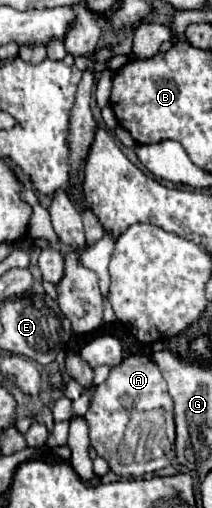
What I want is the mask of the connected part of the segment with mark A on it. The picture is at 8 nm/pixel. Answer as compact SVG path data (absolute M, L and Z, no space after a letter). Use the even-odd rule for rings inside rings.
M128 356L122 360L120 366L114 366L110 370L110 376L106 378L104 384L100 384L94 392L94 400L90 404L90 410L86 412L86 422L90 426L90 442L94 446L94 450L98 452L98 456L102 456L108 464L110 470L118 476L142 476L146 472L154 472L158 468L168 466L168 456L166 458L158 458L158 460L150 460L146 464L120 464L118 462L118 446L124 438L124 430L128 424L128 404L134 404L136 410L164 410L164 418L166 418L166 434L170 444L174 442L174 418L172 418L172 398L168 394L168 386L158 370L158 366L148 358L148 356Z

